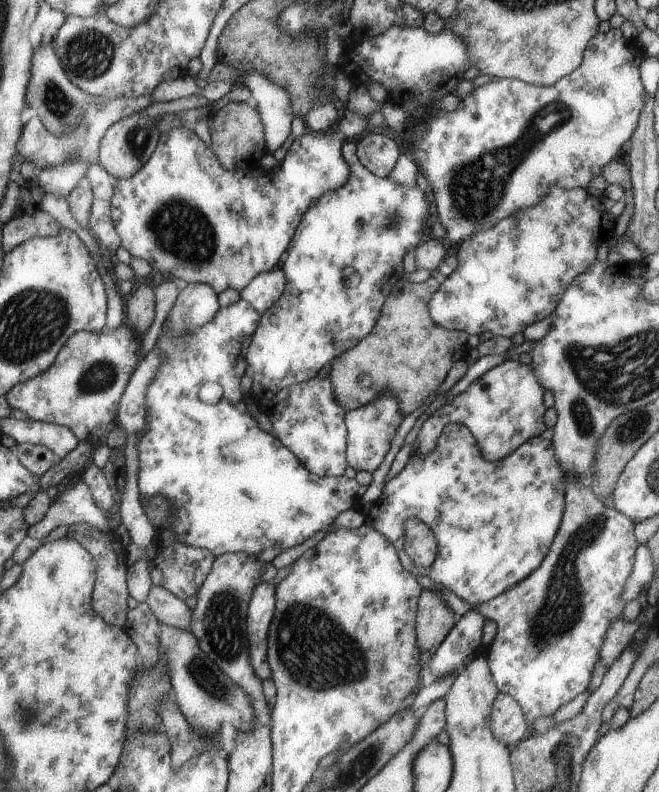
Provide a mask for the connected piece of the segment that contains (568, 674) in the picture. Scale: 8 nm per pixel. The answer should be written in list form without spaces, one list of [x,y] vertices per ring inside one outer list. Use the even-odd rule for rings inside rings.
[[[565,475],[565,514],[561,528],[544,562],[520,583],[472,608],[455,592],[436,584],[433,578],[416,576],[423,590],[440,591],[458,616],[463,616],[466,610],[476,610],[487,620],[496,622],[497,633],[492,644],[486,648],[485,655],[497,687],[501,692],[510,693],[520,703],[529,725],[532,726],[534,720],[541,716],[552,716],[561,706],[588,688],[596,660],[601,656],[605,636],[624,612],[626,601],[622,600],[622,591],[633,571],[634,555],[639,545],[634,537],[635,524],[625,513],[606,507],[594,494],[590,479],[580,475]]]

